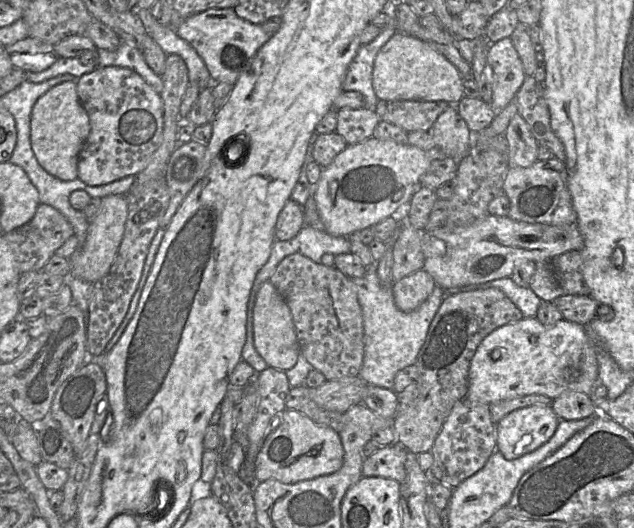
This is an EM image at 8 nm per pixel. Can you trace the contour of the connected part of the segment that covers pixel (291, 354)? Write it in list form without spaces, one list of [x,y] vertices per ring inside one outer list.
[[[271,281],[265,282],[257,293],[253,329],[255,348],[270,367],[285,372],[296,365],[301,351],[292,313],[286,300]]]

